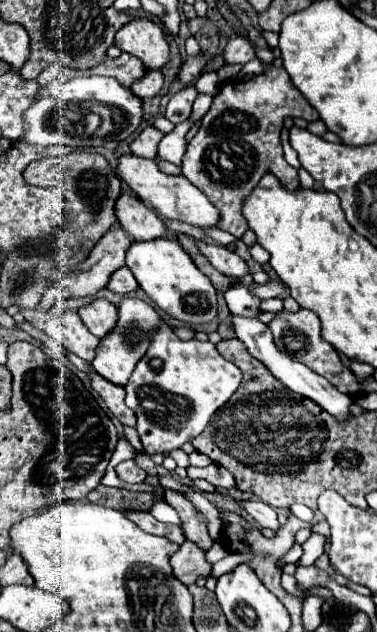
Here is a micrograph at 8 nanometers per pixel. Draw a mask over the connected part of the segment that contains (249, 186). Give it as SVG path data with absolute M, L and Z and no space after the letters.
M271 66L255 80L225 82L213 98L213 106L203 116L197 134L187 144L181 164L183 176L191 180L205 196L209 196L209 200L213 200L221 212L219 228L231 232L235 238L241 238L247 230L247 220L241 212L243 202L259 184L261 176L271 172L283 188L299 190L297 170L283 158L281 130L285 118L305 118L307 122L315 122L319 120L319 114L291 84L285 68Z

